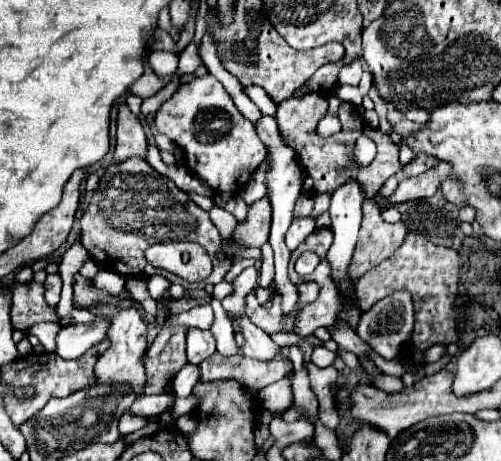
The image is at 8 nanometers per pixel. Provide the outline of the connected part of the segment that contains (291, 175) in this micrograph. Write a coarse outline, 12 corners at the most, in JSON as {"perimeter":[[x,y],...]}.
{"perimeter":[[274,116],[254,124],[266,146],[266,198],[272,206],[270,246],[282,310],[298,300],[288,280],[284,244],[304,170],[278,134]]}

